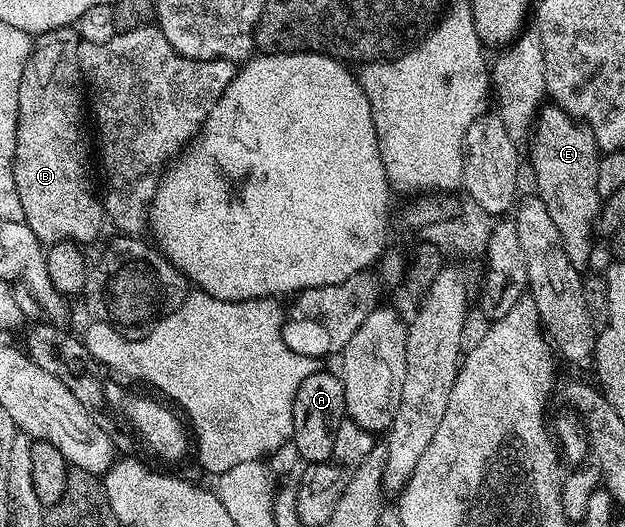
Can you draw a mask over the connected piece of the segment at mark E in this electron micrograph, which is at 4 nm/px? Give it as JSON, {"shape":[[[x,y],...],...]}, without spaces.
{"shape":[[[546,104],[534,119],[529,146],[530,166],[534,169],[534,182],[538,185],[536,195],[548,208],[552,223],[556,224],[562,237],[568,259],[579,271],[585,271],[594,254],[598,212],[604,201],[596,188],[600,151],[594,134],[585,122],[572,117],[559,106]]]}

